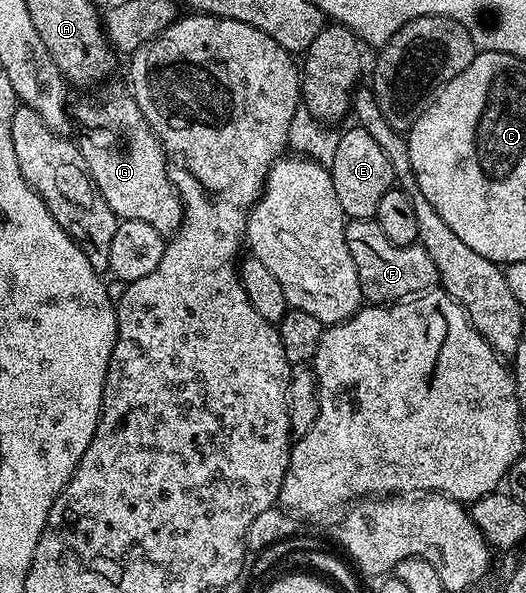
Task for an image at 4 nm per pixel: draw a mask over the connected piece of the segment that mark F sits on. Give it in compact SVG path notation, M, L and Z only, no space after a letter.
M353 219L345 229L345 245L349 245L349 257L357 265L357 277L361 281L363 298L371 305L390 305L418 297L439 283L439 273L426 249L419 243L407 247L393 245L378 223L370 219Z

